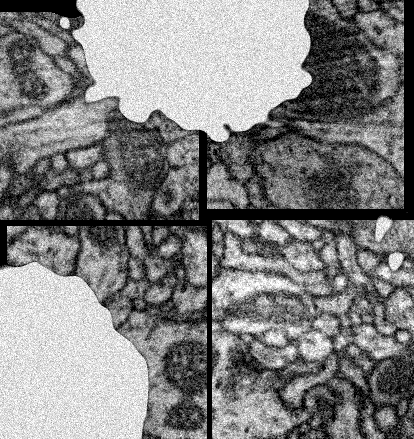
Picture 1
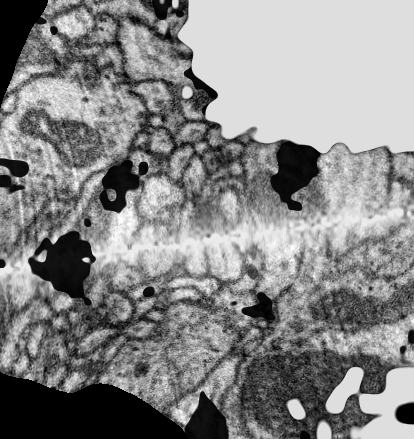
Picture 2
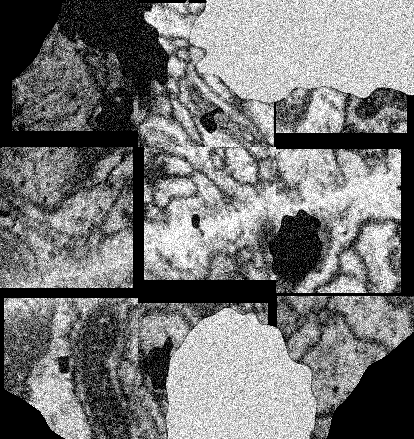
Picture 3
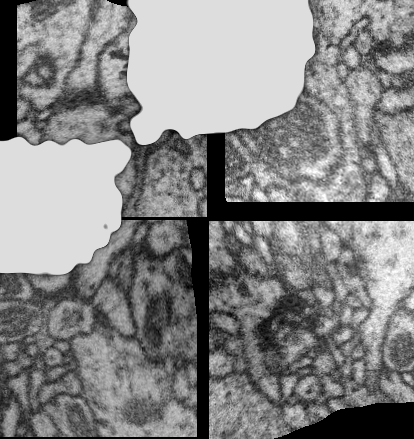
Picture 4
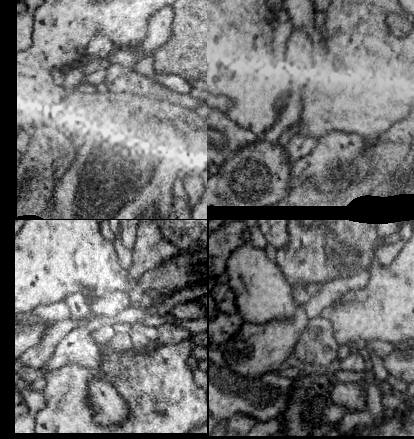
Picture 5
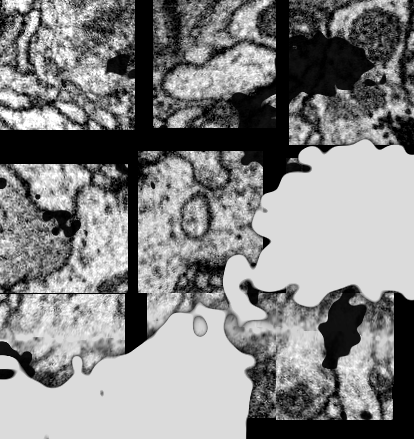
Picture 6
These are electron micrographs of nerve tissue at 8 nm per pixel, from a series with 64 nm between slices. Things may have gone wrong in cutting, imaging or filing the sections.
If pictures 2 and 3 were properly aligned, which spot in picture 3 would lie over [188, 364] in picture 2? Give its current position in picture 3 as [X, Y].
[37, 157]

